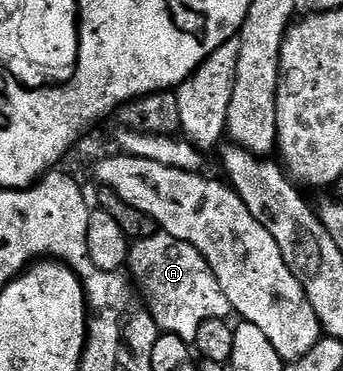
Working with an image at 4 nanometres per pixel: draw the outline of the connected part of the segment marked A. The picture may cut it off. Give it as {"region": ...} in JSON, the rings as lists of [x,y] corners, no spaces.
{"region":[[[159,231],[148,239],[134,241],[130,246],[128,273],[163,334],[171,333],[182,341],[193,343],[196,331],[200,331],[200,323],[231,316],[228,299],[209,263],[196,247],[172,235]]]}

